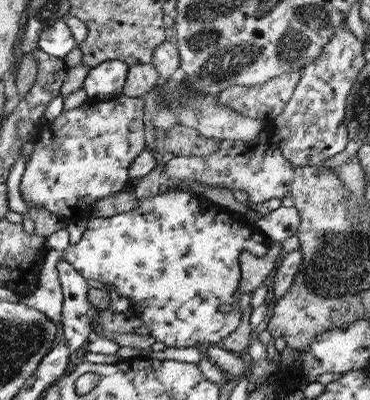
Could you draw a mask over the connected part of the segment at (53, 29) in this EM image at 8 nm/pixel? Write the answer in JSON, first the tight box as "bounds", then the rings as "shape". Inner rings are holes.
{"bounds":[38,19,77,59],"shape":[[[64,19],[54,22],[51,26],[45,27],[40,34],[38,49],[62,59],[67,56],[77,45],[73,38],[71,29],[65,24]]]}

